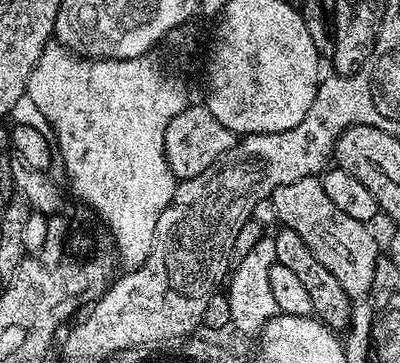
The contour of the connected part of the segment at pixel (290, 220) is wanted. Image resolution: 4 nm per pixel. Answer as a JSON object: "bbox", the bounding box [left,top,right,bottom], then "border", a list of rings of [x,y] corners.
{"bbox":[271,175,382,301],"border":[[[314,175],[302,177],[302,181],[290,181],[282,185],[272,194],[271,198],[274,201],[274,210],[278,212],[279,222],[285,227],[294,229],[294,233],[298,233],[298,237],[302,237],[302,241],[310,245],[314,257],[318,257],[318,261],[322,261],[322,265],[326,265],[326,269],[330,269],[330,273],[338,277],[338,285],[346,289],[351,299],[355,301],[362,298],[370,289],[374,281],[374,269],[382,258],[381,244],[379,247],[375,237],[372,236],[373,228],[362,221],[354,221],[354,217],[350,217],[347,213],[342,213],[342,209],[338,209],[338,205],[330,201],[323,182]]]}

